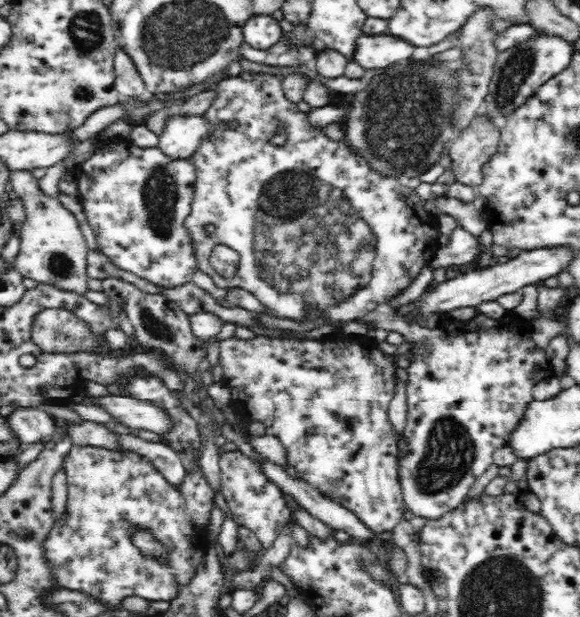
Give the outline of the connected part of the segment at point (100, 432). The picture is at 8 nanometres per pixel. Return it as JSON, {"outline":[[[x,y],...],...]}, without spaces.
{"outline":[[[84,421],[80,424],[61,422],[58,425],[62,426],[63,430],[67,430],[67,434],[71,436],[75,446],[93,446],[109,451],[123,452],[123,446],[119,444],[122,435],[109,431],[105,424]]]}

